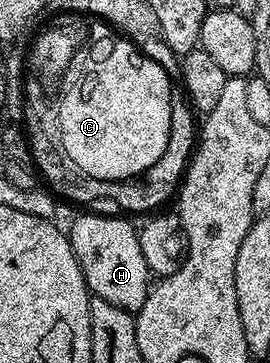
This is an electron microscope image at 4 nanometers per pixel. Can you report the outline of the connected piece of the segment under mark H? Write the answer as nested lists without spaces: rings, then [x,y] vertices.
[[[92,211],[81,212],[84,214],[74,218],[72,229],[67,230],[72,250],[88,284],[88,292],[92,297],[106,299],[106,303],[114,303],[114,307],[122,307],[135,315],[146,303],[150,288],[150,274],[146,259],[142,259],[139,232],[123,216],[99,217],[88,212]]]

